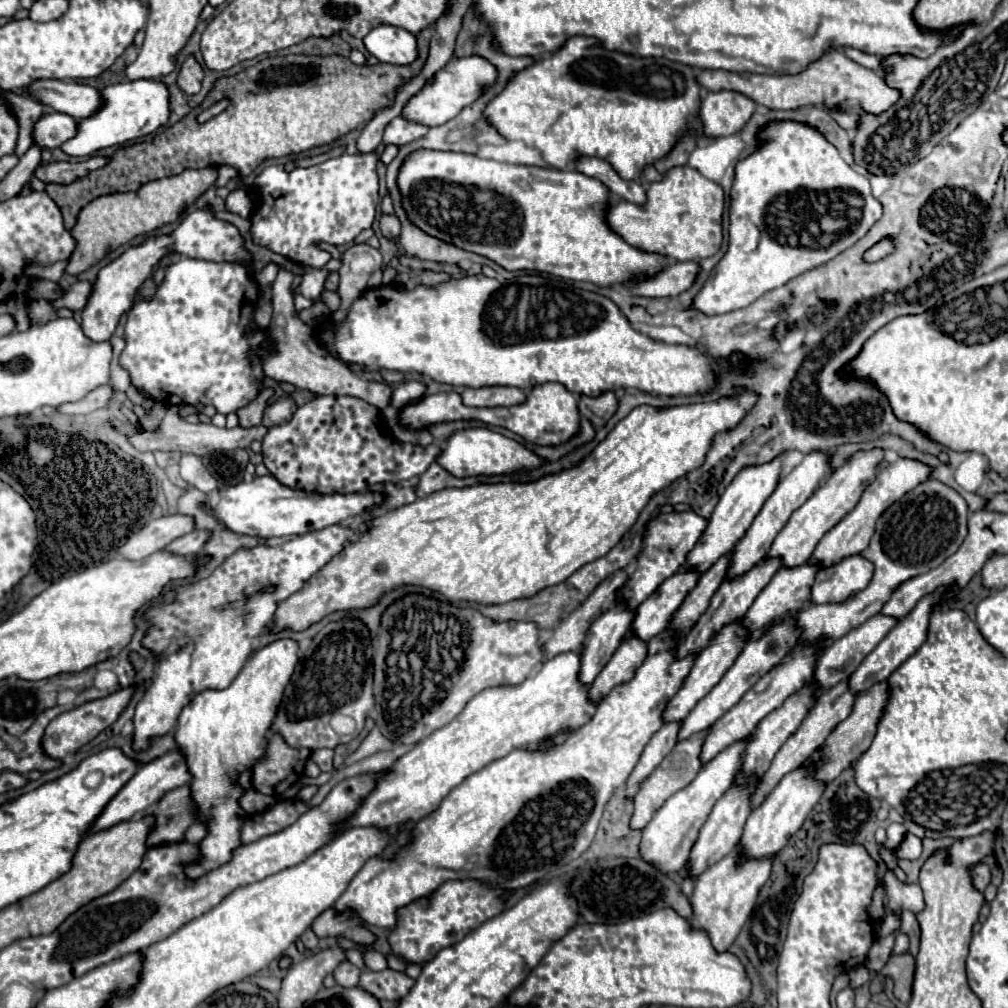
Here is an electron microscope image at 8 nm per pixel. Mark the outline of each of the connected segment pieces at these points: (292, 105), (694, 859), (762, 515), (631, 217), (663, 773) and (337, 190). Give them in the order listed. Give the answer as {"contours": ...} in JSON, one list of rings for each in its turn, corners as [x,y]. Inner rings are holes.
{"contours":[[[[430,27],[418,33],[418,59],[408,67],[386,63],[358,67],[350,59],[338,55],[286,55],[262,59],[232,77],[222,77],[200,107],[192,109],[190,115],[164,129],[152,141],[120,147],[110,155],[110,161],[102,169],[96,169],[70,185],[48,183],[46,193],[62,209],[64,225],[76,225],[80,209],[92,199],[110,193],[136,191],[150,181],[178,175],[182,169],[232,165],[242,177],[246,177],[266,159],[278,159],[290,153],[328,145],[358,129],[362,123],[368,123],[376,111],[394,105],[396,91],[424,69],[432,33],[434,31]],[[224,97],[232,101],[228,109],[200,125],[196,115],[216,99]]],[[[738,785],[738,787],[732,787],[728,789],[722,799],[714,805],[712,813],[708,815],[706,823],[702,825],[700,833],[698,833],[698,839],[690,851],[690,857],[688,857],[688,871],[686,875],[680,879],[680,889],[686,897],[692,895],[694,891],[694,885],[696,885],[696,879],[700,877],[700,873],[704,873],[708,867],[712,867],[714,863],[718,863],[720,859],[724,859],[736,845],[738,845],[738,839],[742,835],[742,829],[744,829],[744,823],[748,819],[748,815],[752,813],[750,809],[750,803],[748,803],[748,797],[750,793],[754,791],[754,785]]],[[[814,451],[814,453],[808,453],[808,455],[804,457],[804,461],[802,461],[788,477],[780,479],[780,483],[776,485],[774,493],[766,499],[764,507],[762,507],[760,513],[756,515],[756,519],[754,519],[754,523],[750,525],[750,529],[746,531],[746,535],[744,535],[744,537],[736,543],[736,547],[732,549],[732,553],[730,553],[730,563],[728,563],[728,571],[726,571],[724,581],[732,581],[732,579],[744,575],[744,573],[750,571],[756,563],[760,563],[760,559],[764,559],[768,547],[772,545],[772,539],[778,535],[778,531],[784,527],[784,523],[788,523],[790,515],[792,515],[798,507],[802,507],[802,505],[808,501],[808,497],[816,491],[816,487],[820,485],[820,481],[822,481],[828,473],[830,473],[828,455]]],[[[688,165],[674,167],[664,175],[664,181],[652,183],[646,195],[646,205],[616,201],[608,209],[606,219],[610,229],[626,243],[676,261],[700,261],[720,251],[724,191],[718,183]]],[[[702,731],[700,735],[694,735],[692,739],[686,739],[686,741],[680,741],[666,757],[664,757],[664,763],[660,763],[660,767],[656,767],[656,771],[644,781],[644,787],[640,789],[640,795],[634,799],[634,813],[632,813],[632,819],[630,819],[630,829],[638,831],[638,829],[644,829],[652,815],[666,803],[666,799],[670,799],[676,791],[684,789],[700,771],[700,743],[704,741],[704,735],[708,731]]],[[[396,117],[388,123],[384,139],[376,151],[366,155],[340,155],[328,159],[320,165],[308,169],[284,171],[282,165],[272,165],[264,169],[256,181],[254,189],[258,193],[258,209],[252,215],[252,237],[256,243],[270,247],[272,251],[310,267],[322,267],[328,263],[330,255],[322,251],[320,243],[346,245],[356,239],[356,235],[374,223],[378,207],[378,173],[376,165],[386,145],[404,147],[428,133],[428,125],[408,121],[406,117]]]]}

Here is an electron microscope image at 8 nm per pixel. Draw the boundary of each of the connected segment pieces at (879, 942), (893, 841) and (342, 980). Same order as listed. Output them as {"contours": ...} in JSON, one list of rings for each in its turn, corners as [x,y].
{"contours":[[[[888,935],[888,937],[884,937],[884,939],[880,939],[880,937],[876,938],[872,945],[872,951],[868,953],[866,967],[868,967],[870,971],[880,971],[880,969],[888,963],[893,947],[894,935]]],[[[892,823],[892,825],[888,825],[886,833],[888,833],[886,847],[888,847],[888,849],[896,849],[896,847],[902,843],[904,835],[906,835],[906,827],[900,825],[900,823]]],[[[342,961],[334,969],[334,979],[342,987],[356,987],[358,985],[358,977],[360,977],[360,969],[356,965],[352,965],[350,961]]]]}

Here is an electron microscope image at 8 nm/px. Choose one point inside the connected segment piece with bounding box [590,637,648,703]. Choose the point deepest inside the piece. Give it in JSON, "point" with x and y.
{"point":[620,669]}

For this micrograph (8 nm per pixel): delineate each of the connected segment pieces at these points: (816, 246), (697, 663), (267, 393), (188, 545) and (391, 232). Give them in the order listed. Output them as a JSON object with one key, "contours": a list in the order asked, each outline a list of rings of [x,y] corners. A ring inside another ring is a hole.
{"contours":[[[[774,121],[760,131],[764,145],[750,157],[738,161],[730,205],[728,253],[714,267],[712,277],[694,297],[694,309],[704,315],[720,315],[754,303],[764,293],[786,285],[790,279],[812,271],[862,239],[882,217],[882,203],[870,193],[868,179],[850,167],[814,127]]],[[[740,621],[724,627],[724,631],[720,631],[720,635],[716,635],[716,639],[710,643],[710,647],[706,647],[696,659],[694,659],[694,665],[690,669],[690,673],[686,675],[682,687],[678,689],[678,693],[666,703],[666,709],[662,713],[662,719],[664,723],[676,723],[676,721],[682,721],[692,709],[694,705],[710,693],[710,689],[722,679],[722,675],[732,667],[734,659],[740,655],[742,647],[744,647],[744,635],[746,631],[740,627]]],[[[266,387],[266,389],[260,391],[260,395],[258,395],[252,403],[248,403],[248,405],[242,407],[240,411],[236,411],[236,413],[238,413],[238,419],[240,419],[240,425],[242,425],[242,427],[260,425],[260,423],[262,423],[262,413],[264,413],[264,409],[266,409],[266,401],[268,401],[272,395],[274,395],[274,389]]],[[[196,529],[180,539],[174,539],[166,551],[170,553],[176,553],[176,555],[194,555],[198,551],[204,549],[204,545],[208,543],[208,539],[212,537],[212,531],[210,529]]],[[[380,215],[380,229],[388,239],[394,239],[400,233],[400,219],[396,215]]]]}

